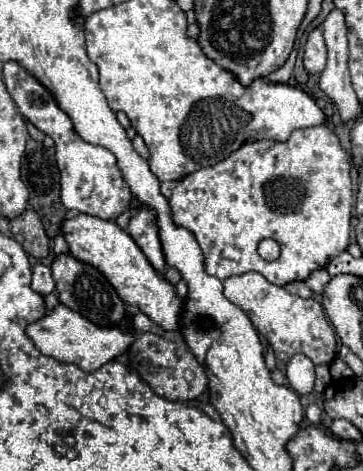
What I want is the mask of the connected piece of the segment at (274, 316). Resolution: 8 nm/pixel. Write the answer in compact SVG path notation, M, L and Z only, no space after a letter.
M245 272L223 280L225 296L251 318L261 336L267 338L275 356L289 362L295 354L305 354L313 364L331 364L337 352L337 338L333 326L327 322L321 304L315 298L299 298L279 288L259 272Z

